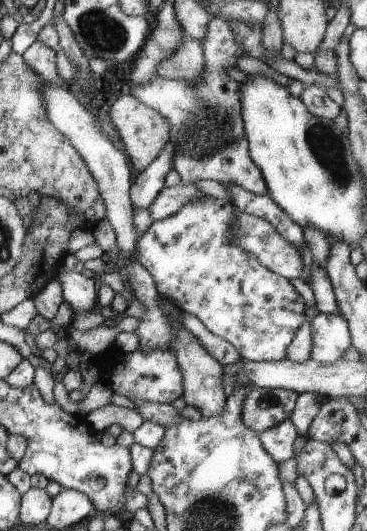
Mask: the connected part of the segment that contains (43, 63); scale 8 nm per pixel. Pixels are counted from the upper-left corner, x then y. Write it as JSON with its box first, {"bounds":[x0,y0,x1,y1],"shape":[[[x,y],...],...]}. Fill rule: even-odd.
{"bounds":[21,41,75,91],"shape":[[[35,41],[21,56],[47,83],[63,86],[75,91],[73,84],[67,83],[58,73],[56,52],[51,47],[45,46],[41,41]]]}

